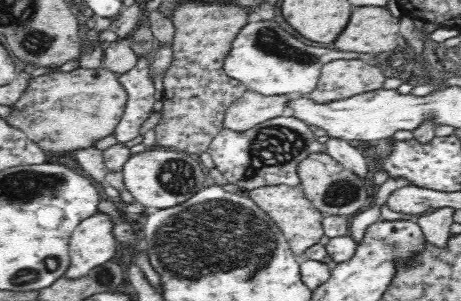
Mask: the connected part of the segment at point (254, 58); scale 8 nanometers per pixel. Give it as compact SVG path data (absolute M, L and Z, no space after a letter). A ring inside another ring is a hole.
M273 20L247 23L232 41L231 49L224 57L223 69L227 76L245 84L247 89L265 96L311 93L318 84L322 65L338 59L360 59L375 64L375 55L341 51L330 45L309 47L295 39Z

